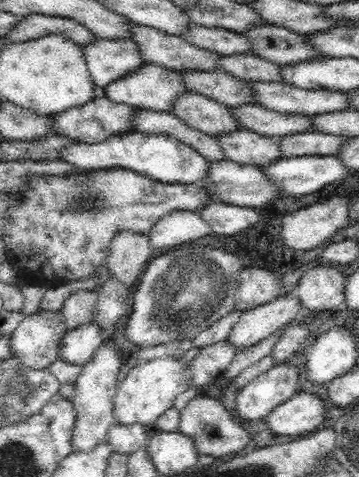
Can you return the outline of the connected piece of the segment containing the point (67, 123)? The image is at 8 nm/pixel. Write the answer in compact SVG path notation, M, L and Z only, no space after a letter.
M105 96L94 98L82 106L75 106L54 115L50 122L50 134L82 143L98 144L109 136L128 133L135 109L128 105L116 104Z

